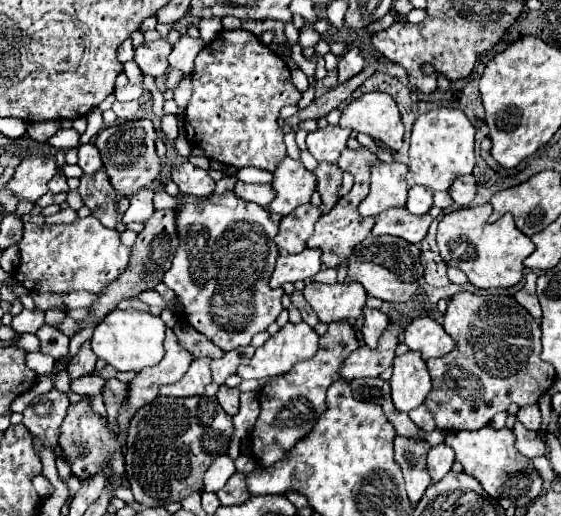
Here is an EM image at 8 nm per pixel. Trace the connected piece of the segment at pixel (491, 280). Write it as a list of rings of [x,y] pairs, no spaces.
[[[481,204],[473,208],[459,208],[449,212],[439,222],[437,246],[443,260],[455,268],[461,268],[475,288],[509,288],[523,276],[523,260],[535,250],[535,244],[517,230],[511,214],[501,216],[489,224],[491,206]]]

